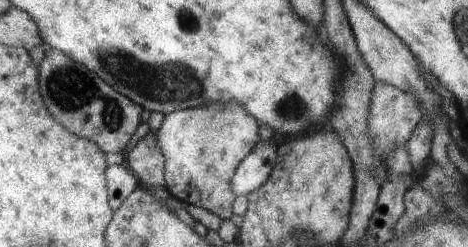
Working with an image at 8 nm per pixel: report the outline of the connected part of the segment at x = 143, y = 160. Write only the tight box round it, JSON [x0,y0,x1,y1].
[125,132,165,187]

